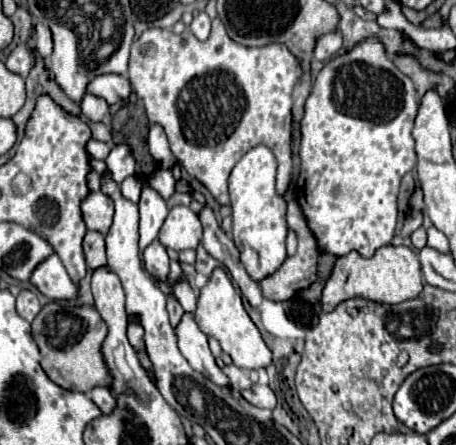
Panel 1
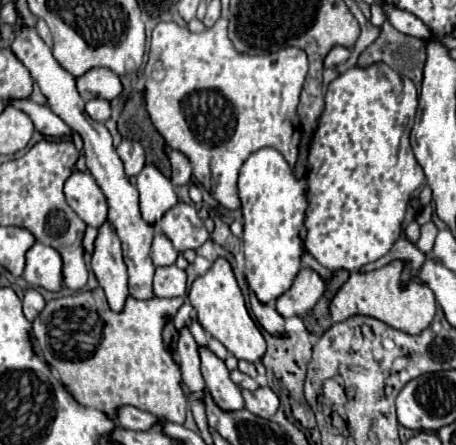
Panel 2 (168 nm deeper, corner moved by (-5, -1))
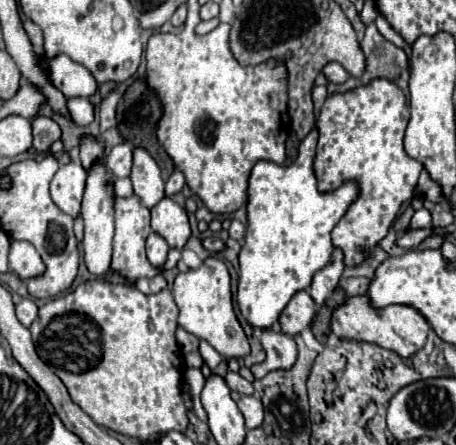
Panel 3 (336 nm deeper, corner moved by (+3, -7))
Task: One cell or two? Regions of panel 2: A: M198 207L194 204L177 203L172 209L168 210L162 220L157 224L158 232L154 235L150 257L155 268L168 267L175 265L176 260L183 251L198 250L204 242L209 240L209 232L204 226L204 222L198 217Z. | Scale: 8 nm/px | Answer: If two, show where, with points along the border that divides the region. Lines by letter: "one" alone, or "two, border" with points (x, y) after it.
A: two, border (158, 231), (169, 240), (178, 253)

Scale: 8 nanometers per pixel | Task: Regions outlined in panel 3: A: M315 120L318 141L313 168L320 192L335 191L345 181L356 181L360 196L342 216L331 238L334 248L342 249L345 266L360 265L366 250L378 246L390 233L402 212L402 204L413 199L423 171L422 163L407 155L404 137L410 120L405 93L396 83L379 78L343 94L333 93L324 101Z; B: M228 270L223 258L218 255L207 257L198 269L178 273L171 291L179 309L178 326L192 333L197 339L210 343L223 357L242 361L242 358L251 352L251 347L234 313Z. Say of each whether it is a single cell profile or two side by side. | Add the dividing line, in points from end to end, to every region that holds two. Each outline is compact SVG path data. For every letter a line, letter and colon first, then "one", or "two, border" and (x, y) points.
A: one
B: one

